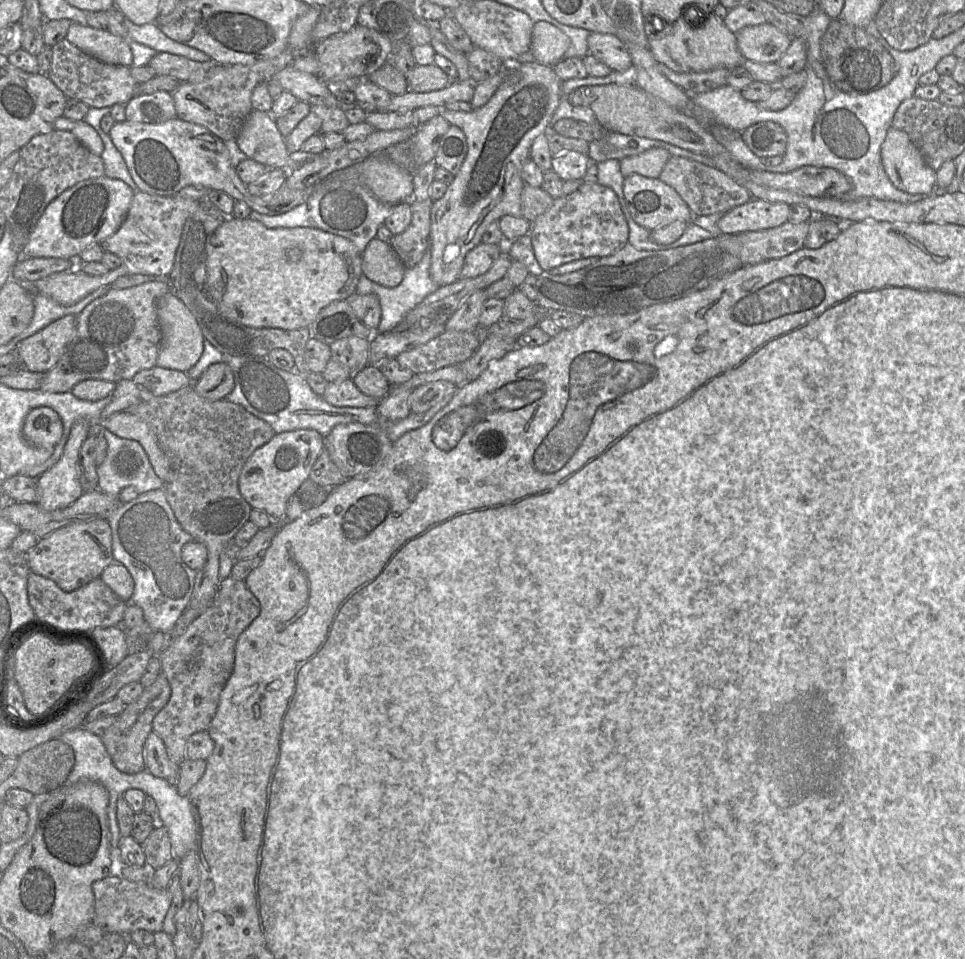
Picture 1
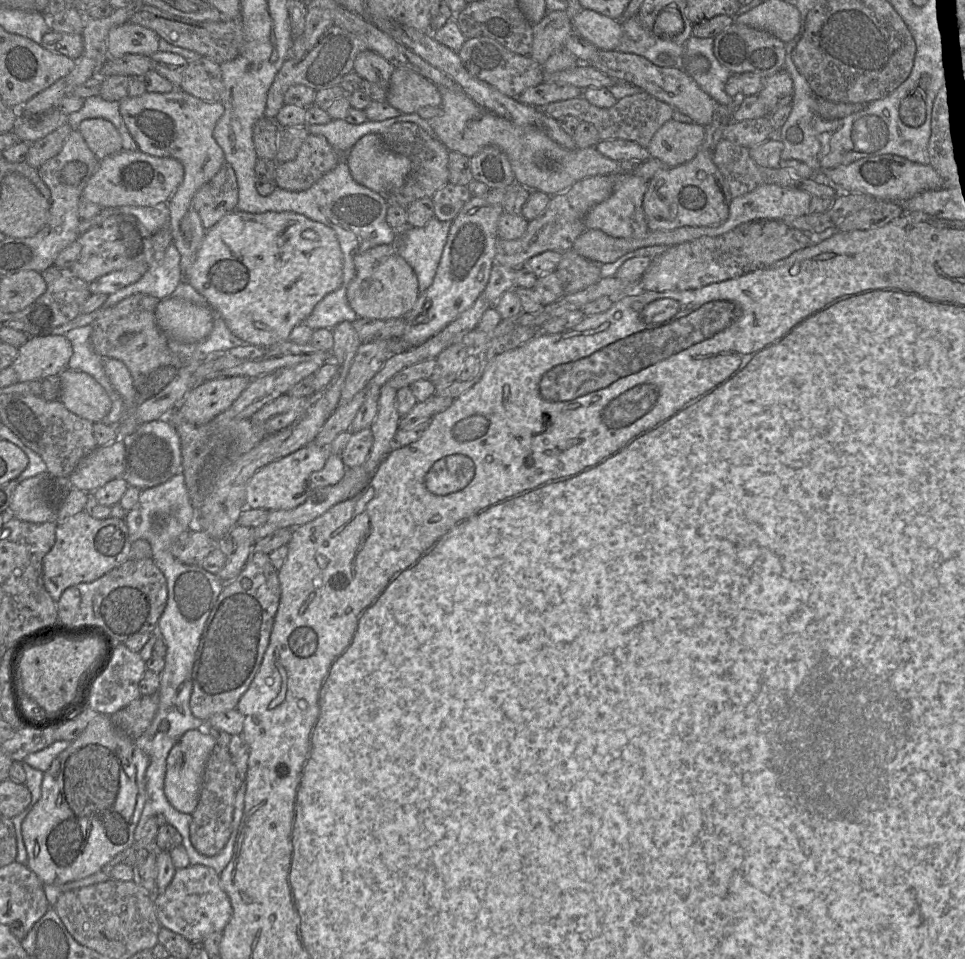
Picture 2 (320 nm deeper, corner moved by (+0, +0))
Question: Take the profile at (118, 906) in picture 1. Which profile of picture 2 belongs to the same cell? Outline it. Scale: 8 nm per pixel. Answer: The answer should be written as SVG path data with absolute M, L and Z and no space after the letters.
M200 864L176 869L167 888L153 896L153 903L161 926L190 942L203 941L215 932L222 933L233 913L230 899L220 885L220 875Z

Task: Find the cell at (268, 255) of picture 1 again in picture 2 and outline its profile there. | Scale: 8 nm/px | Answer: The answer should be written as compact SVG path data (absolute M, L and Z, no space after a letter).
M234 210L219 220L212 228L206 230L195 261L186 275L186 281L206 299L213 311L223 318L229 330L236 337L241 339L245 344L270 347L278 342L287 340L292 329L302 323L327 294L340 287L342 283L342 261L343 253L337 236L332 229L324 224L290 211L270 211L254 214Z

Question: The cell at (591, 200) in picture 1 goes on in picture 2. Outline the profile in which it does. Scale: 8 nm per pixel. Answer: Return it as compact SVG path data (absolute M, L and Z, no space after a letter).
M619 173L616 176L616 184L610 197L586 214L584 219L586 230L601 230L615 238L641 238L649 231L643 209L643 198L648 182L632 173Z

